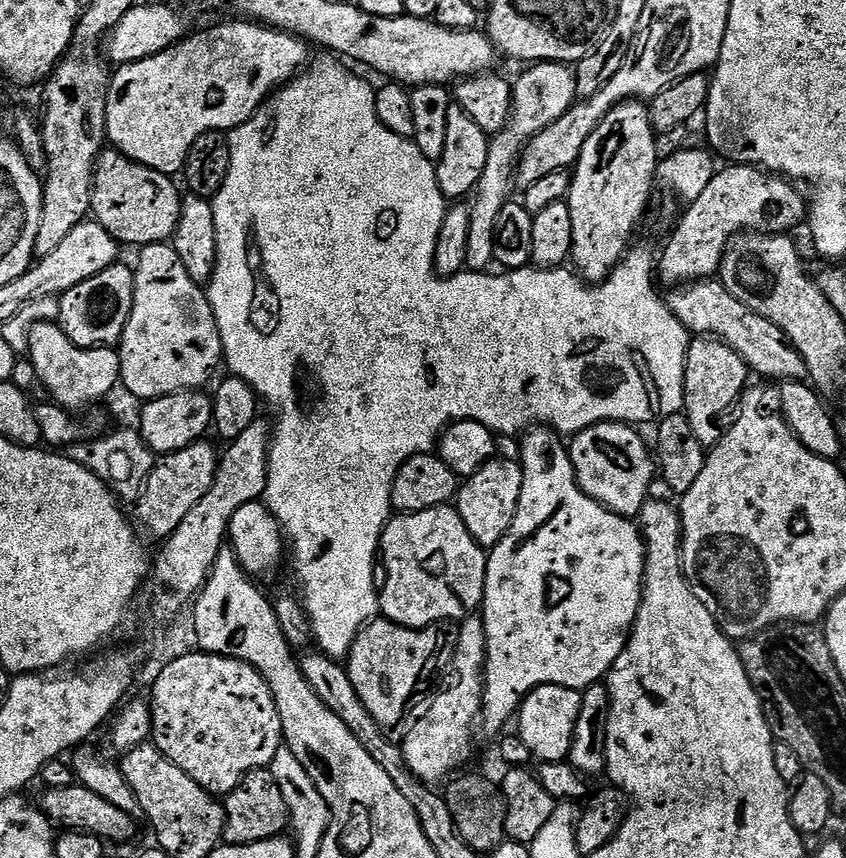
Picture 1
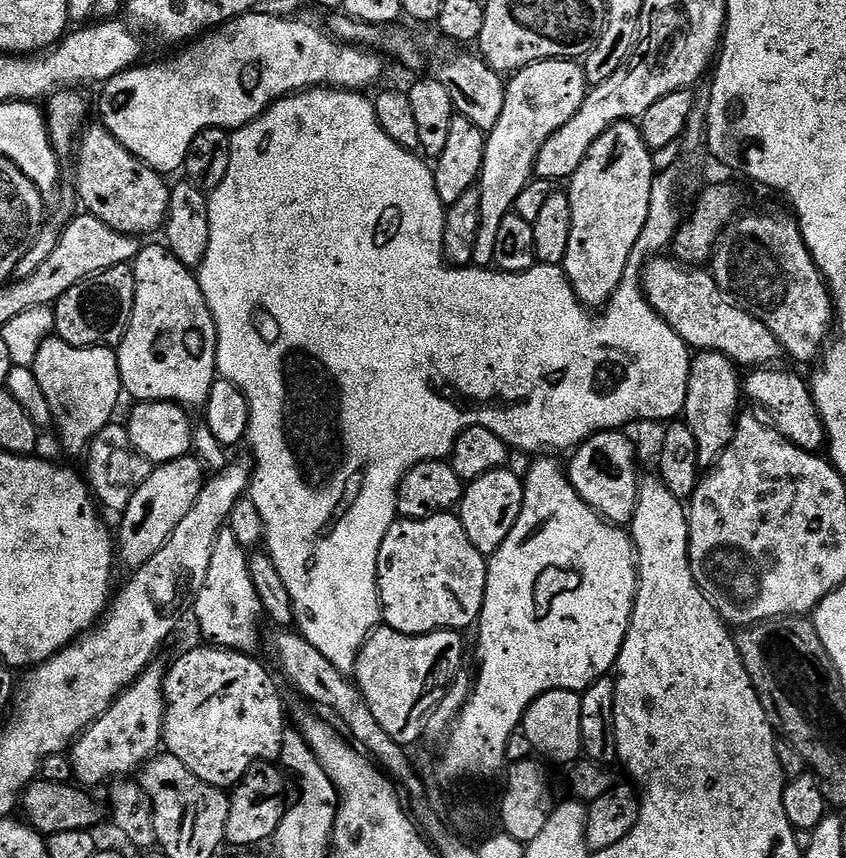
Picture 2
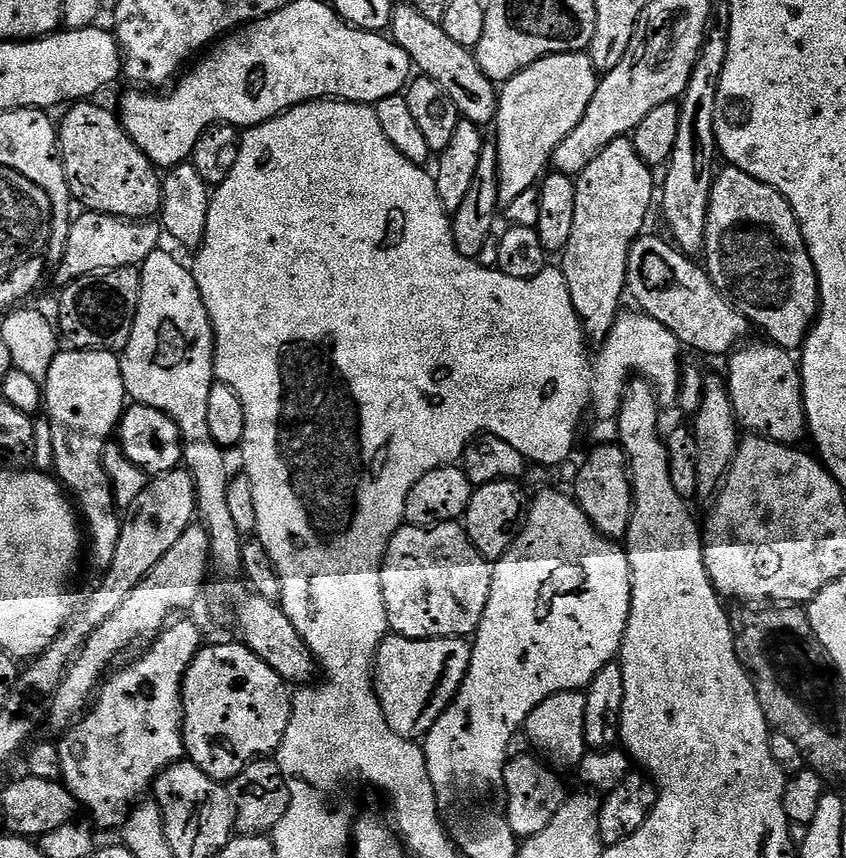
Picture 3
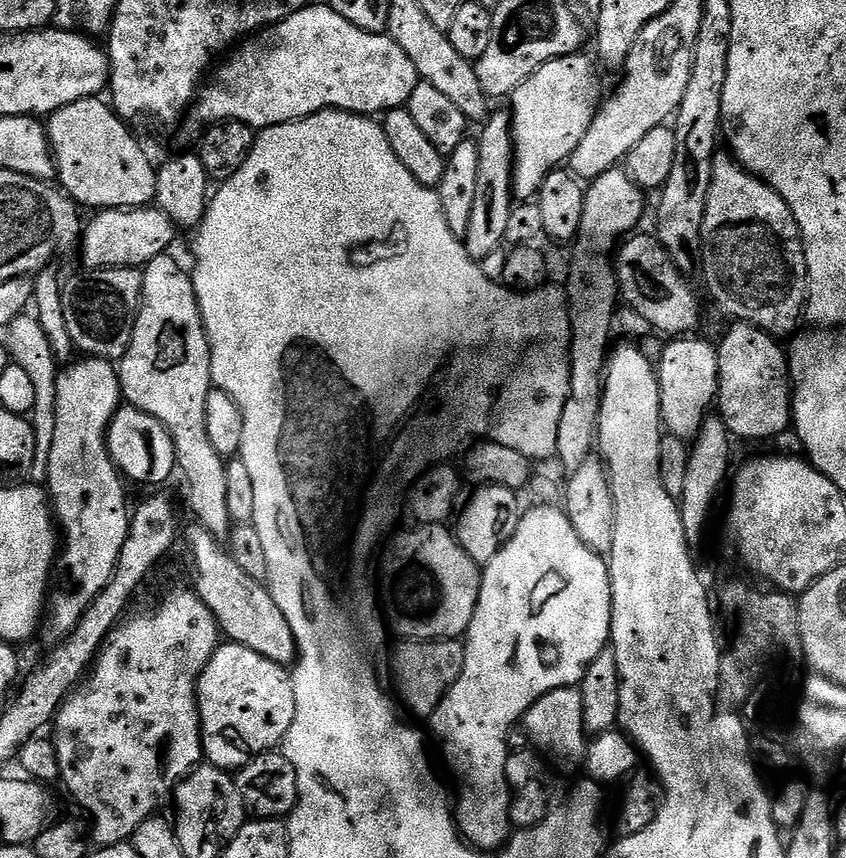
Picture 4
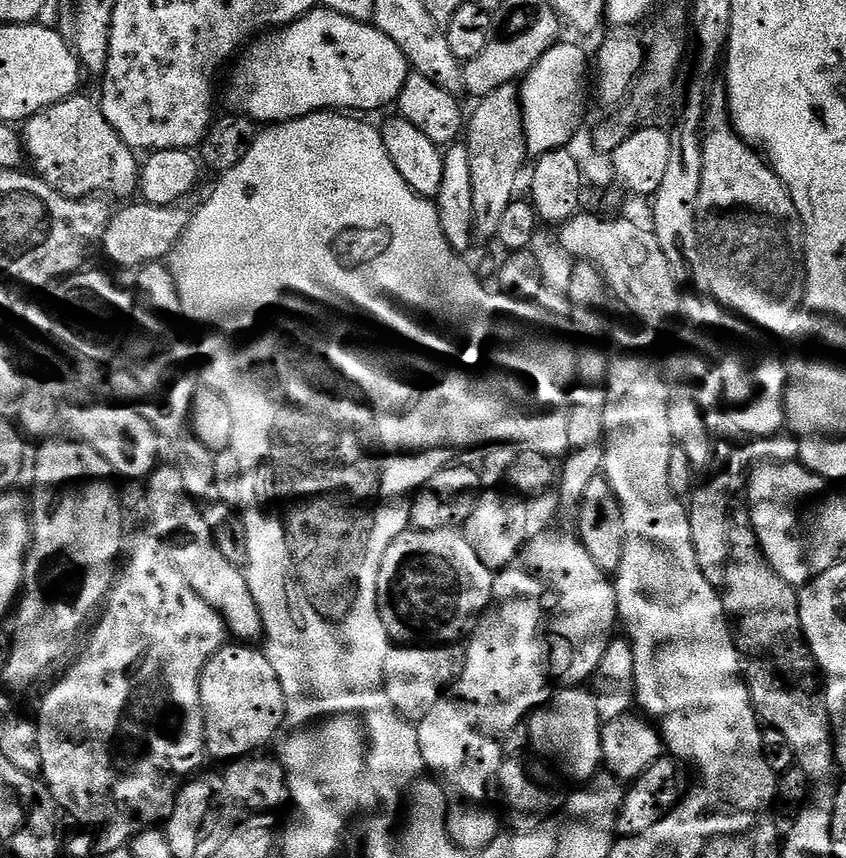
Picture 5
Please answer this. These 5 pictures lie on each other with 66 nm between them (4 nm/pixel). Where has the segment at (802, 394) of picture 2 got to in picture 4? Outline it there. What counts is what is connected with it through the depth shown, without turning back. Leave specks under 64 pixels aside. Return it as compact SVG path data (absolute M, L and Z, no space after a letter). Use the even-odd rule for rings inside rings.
M733 323L733 328L718 340L718 416L724 421L733 437L744 440L772 440L793 427L792 422L792 378L788 371L788 358L785 349L780 349L781 341L769 336L755 324Z

